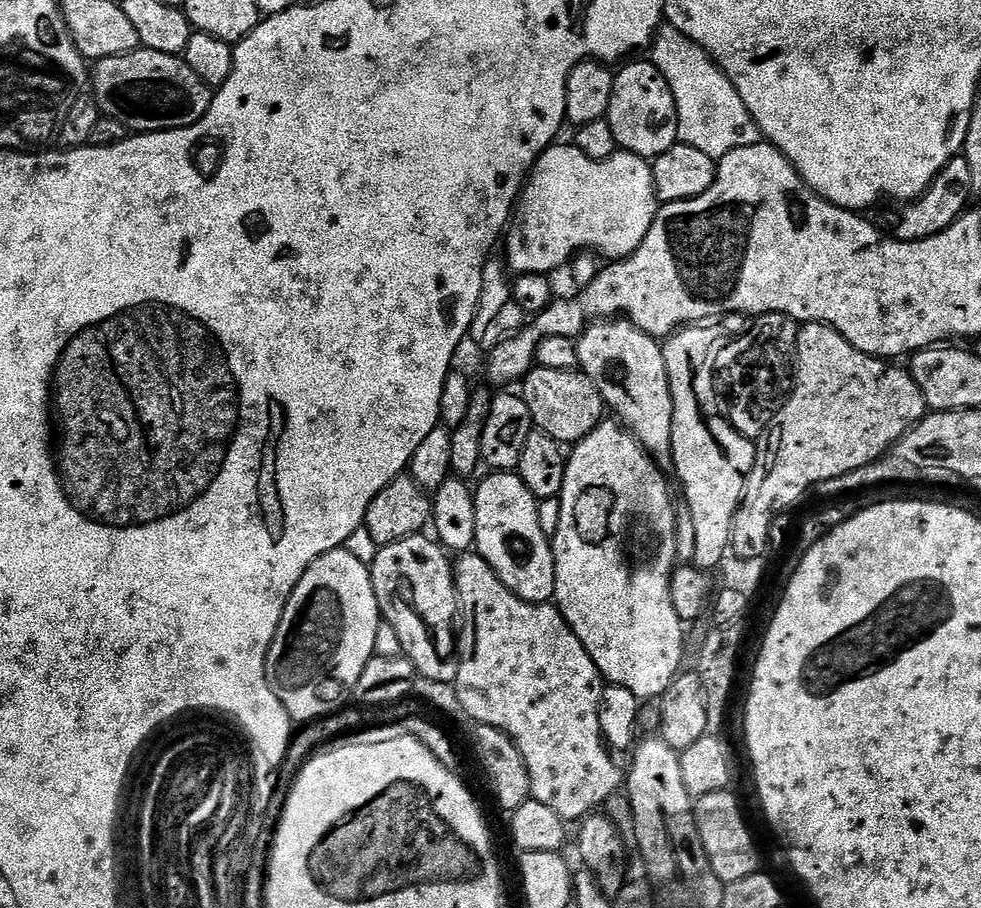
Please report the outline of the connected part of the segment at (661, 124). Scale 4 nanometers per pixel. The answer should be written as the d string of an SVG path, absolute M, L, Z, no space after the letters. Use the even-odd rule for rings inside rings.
M647 59L635 60L628 62L633 64L625 63L625 68L615 73L614 94L610 98L606 119L610 130L614 130L617 145L623 151L632 152L651 162L657 156L666 154L666 150L679 141L678 110L674 94L656 65Z

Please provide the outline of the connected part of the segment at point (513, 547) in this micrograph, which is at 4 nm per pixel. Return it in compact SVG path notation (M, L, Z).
M493 471L490 478L477 483L474 488L476 497L476 543L475 551L491 566L494 574L518 598L531 604L546 604L555 597L556 575L550 538L538 523L538 501L534 494L524 485L515 471Z

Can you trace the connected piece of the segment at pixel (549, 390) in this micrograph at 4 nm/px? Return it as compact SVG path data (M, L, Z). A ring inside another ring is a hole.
M533 367L522 381L522 395L526 406L530 406L533 425L539 431L550 434L562 446L575 446L579 440L586 438L599 426L606 416L604 395L595 388L594 382L585 372L570 370L552 370Z

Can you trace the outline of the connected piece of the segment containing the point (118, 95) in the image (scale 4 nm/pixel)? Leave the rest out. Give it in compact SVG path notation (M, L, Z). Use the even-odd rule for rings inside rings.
M139 47L135 52L127 52L121 56L111 56L110 58L102 58L95 61L93 70L90 72L90 80L92 76L92 89L90 89L90 95L96 104L100 107L101 113L107 119L117 120L127 126L129 133L139 134L142 132L169 132L170 130L178 130L179 128L185 128L186 126L194 126L194 122L198 122L206 114L208 107L212 105L212 97L214 95L213 89L208 87L206 82L202 82L198 78L198 74L194 74L194 70L190 70L190 66L185 62L183 55L171 56L170 54L162 54L158 50L150 50L146 47Z

